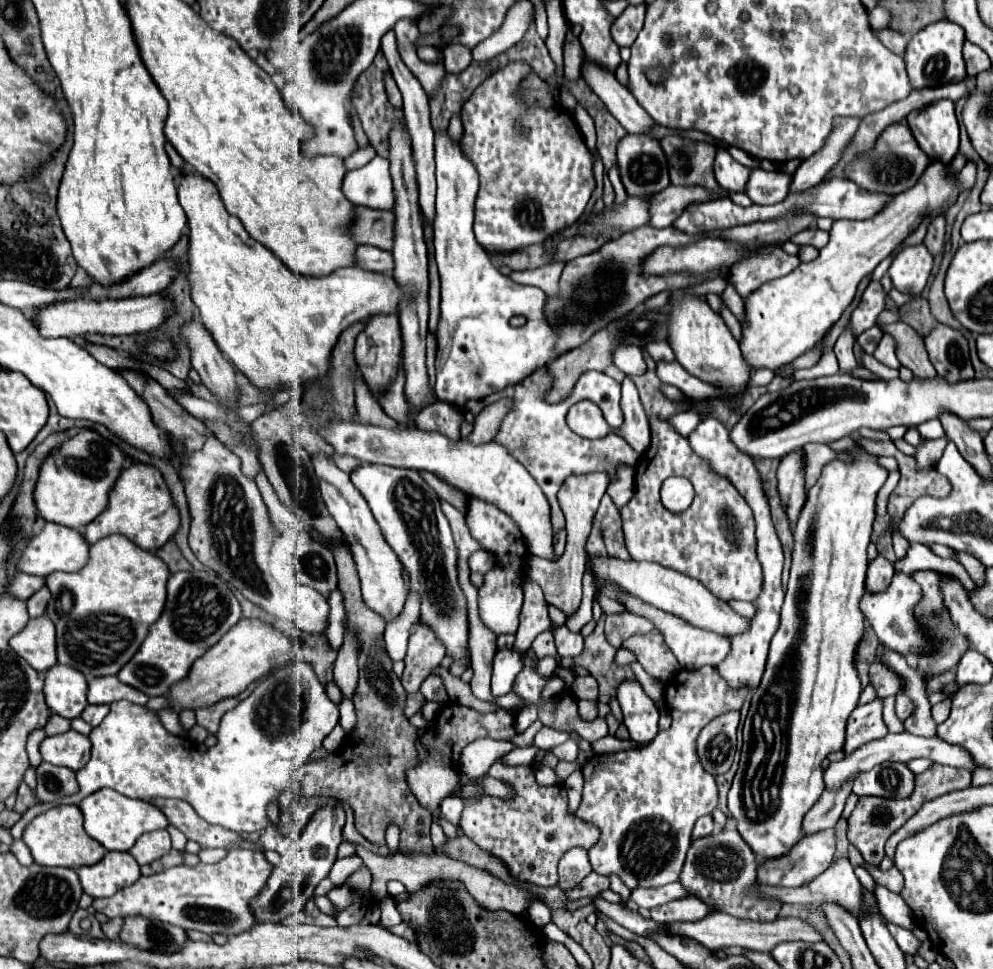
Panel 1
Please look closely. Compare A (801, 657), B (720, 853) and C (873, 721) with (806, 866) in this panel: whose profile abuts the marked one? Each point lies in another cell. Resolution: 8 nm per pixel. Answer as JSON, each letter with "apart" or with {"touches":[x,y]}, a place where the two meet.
{"A":{"touches":[783,854]},"B":{"touches":[755,871]},"C":"apart"}

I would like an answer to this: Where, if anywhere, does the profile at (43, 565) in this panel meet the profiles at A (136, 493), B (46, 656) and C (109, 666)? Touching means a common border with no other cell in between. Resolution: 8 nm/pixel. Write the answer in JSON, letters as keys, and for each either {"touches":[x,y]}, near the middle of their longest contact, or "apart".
{"A":{"touches":[85,537]},"B":"apart","C":{"touches":[73,571]}}

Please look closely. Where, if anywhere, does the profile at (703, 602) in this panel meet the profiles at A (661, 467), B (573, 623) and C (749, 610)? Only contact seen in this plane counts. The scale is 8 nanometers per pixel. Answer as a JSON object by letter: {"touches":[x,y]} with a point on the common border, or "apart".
{"A":{"touches":[682,574]},"B":{"touches":[589,568]},"C":{"touches":[736,612]}}

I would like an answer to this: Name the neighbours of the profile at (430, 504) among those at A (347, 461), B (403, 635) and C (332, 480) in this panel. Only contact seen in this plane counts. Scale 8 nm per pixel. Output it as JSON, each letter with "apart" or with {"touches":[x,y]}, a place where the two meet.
{"A":{"touches":[356,467]},"B":{"touches":[419,601]},"C":{"touches":[373,518]}}

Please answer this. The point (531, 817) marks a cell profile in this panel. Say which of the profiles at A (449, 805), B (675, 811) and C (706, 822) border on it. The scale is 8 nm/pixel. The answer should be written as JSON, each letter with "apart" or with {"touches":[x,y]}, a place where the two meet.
{"A":{"touches":[463,810]},"B":{"touches":[592,824]},"C":"apart"}

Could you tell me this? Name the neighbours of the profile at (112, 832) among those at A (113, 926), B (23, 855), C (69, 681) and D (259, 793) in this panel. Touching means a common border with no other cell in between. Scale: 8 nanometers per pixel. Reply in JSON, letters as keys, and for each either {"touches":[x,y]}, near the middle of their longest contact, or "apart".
{"A":"apart","B":"apart","C":"apart","D":{"touches":[117,793]}}

